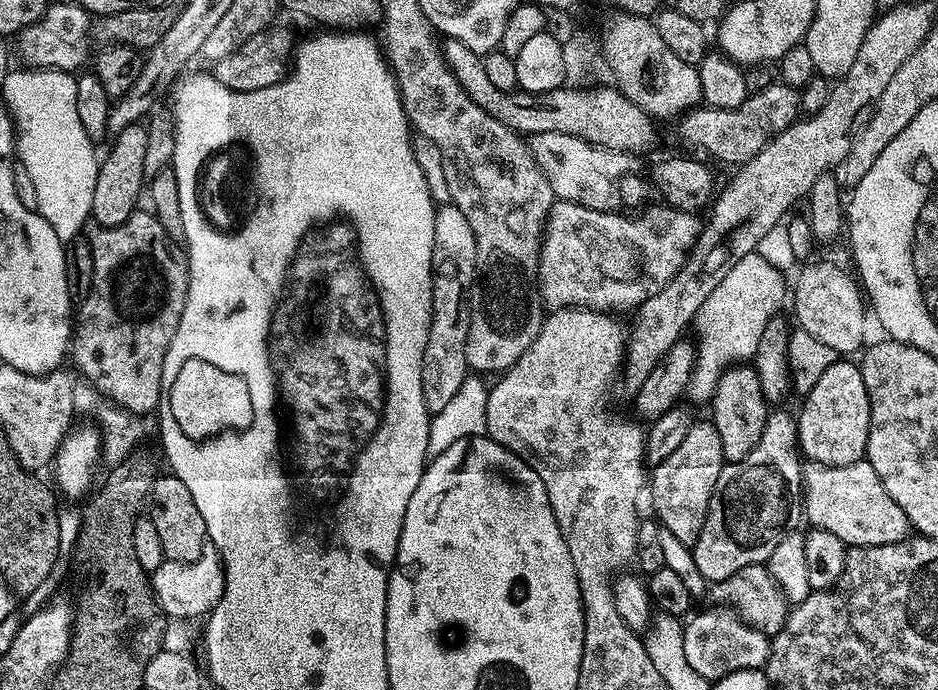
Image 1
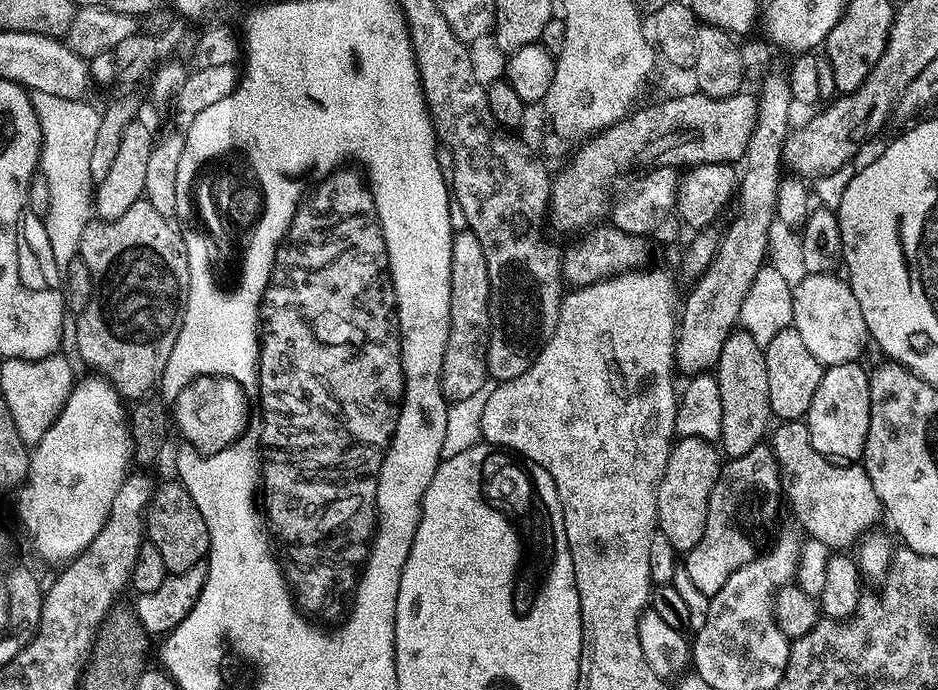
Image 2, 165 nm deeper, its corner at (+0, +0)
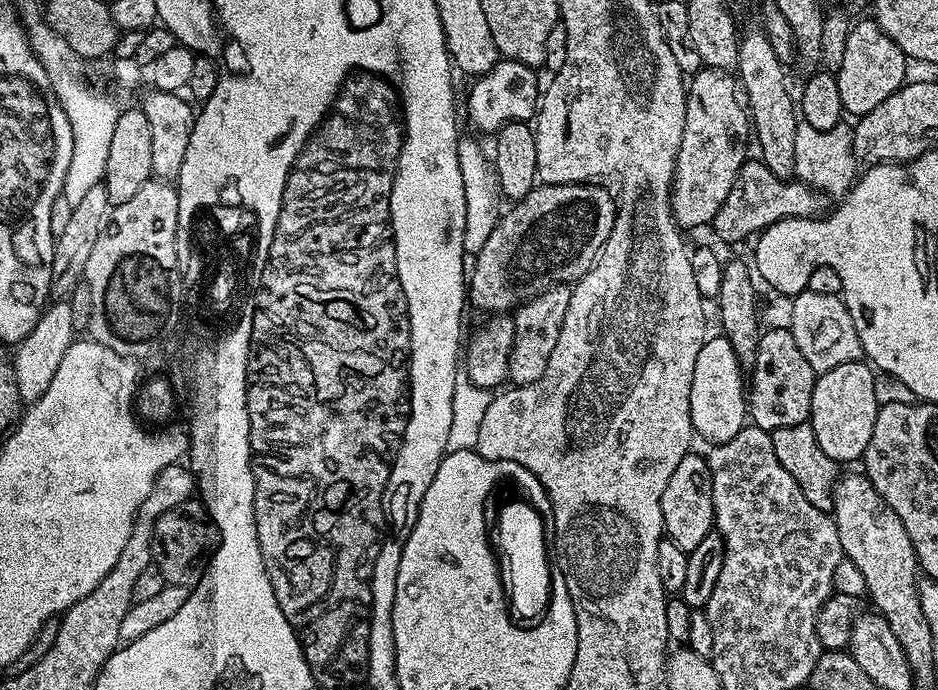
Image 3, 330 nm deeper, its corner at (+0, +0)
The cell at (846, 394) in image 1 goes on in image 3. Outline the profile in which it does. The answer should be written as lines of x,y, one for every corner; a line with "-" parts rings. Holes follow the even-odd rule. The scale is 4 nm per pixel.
863,359
834,366
834,370
819,373
814,386
810,423
818,446
837,462
859,461
866,446
870,446
870,434
874,434
874,418
878,418
881,401
876,400
876,376
871,363

